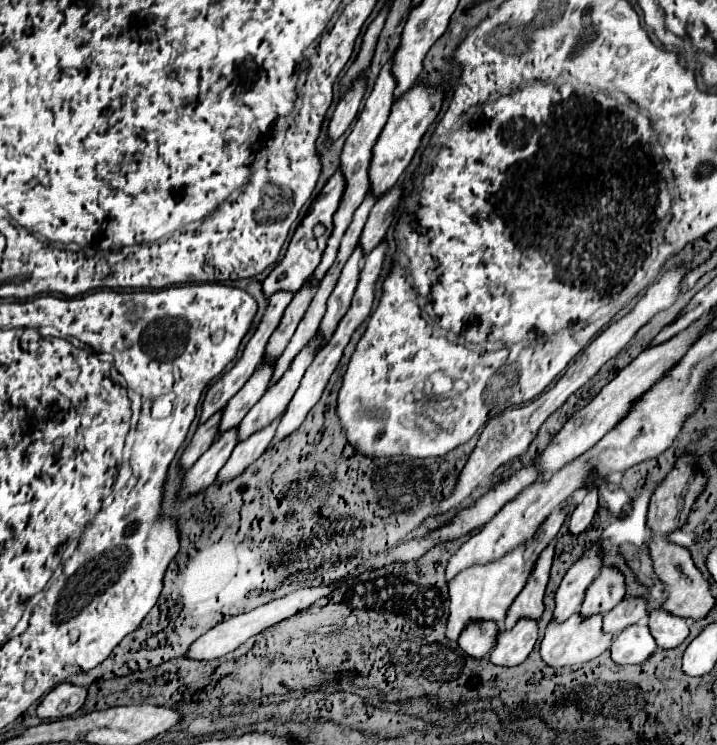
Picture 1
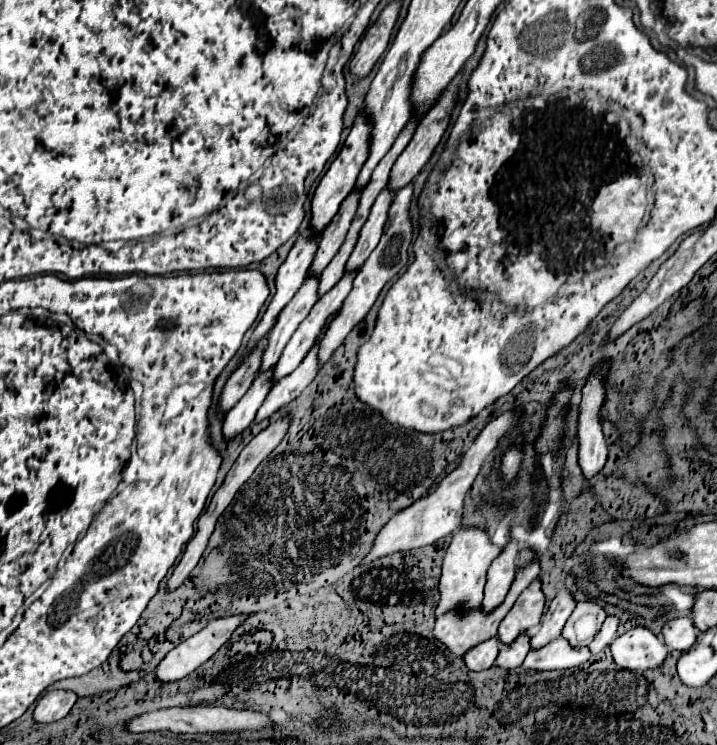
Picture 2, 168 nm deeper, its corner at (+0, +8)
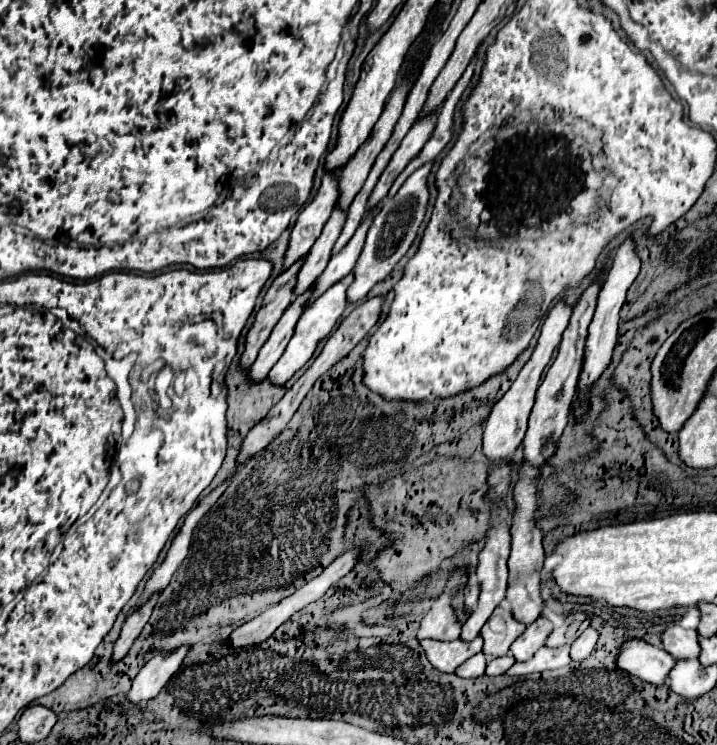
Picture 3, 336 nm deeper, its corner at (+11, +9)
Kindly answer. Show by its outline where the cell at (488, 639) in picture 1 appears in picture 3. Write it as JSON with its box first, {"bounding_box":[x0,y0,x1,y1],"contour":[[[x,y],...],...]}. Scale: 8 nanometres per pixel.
{"bounding_box":[456,652,486,678],"contour":[[[480,652],[474,658],[468,658],[464,664],[460,664],[458,670],[456,670],[456,676],[460,676],[460,678],[480,678],[480,676],[484,676],[484,670],[486,670],[486,656]]]}

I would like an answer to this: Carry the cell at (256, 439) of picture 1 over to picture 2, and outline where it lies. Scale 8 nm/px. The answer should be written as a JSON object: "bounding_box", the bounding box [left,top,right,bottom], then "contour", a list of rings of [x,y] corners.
{"bounding_box":[255,343,319,423],"contour":[[[315,343],[315,347],[307,353],[303,363],[291,375],[287,375],[285,379],[281,379],[273,385],[271,393],[267,395],[267,399],[263,401],[263,405],[259,407],[259,411],[255,415],[255,423],[261,423],[263,419],[269,419],[281,407],[289,405],[311,383],[311,379],[317,375],[317,353],[315,353],[317,345],[319,343]]]}

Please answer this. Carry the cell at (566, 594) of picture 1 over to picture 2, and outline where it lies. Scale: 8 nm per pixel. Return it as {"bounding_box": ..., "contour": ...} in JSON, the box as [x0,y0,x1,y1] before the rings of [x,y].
{"bounding_box":[531,589,577,649],"contour":[[[567,589],[559,591],[557,597],[551,601],[551,605],[549,605],[549,609],[547,609],[547,613],[541,621],[539,631],[531,637],[531,647],[533,649],[543,647],[549,641],[553,641],[555,637],[559,637],[561,631],[563,631],[565,621],[573,613],[575,605],[577,605],[577,601],[575,601],[575,595],[571,591],[567,591]]]}

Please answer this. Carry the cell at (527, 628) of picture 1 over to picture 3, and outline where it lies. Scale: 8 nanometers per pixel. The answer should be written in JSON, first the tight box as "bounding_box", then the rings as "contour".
{"bounding_box":[486,654,516,676],"contour":[[[506,654],[506,656],[500,656],[500,658],[490,658],[488,660],[488,666],[486,666],[486,676],[500,676],[500,674],[506,674],[506,670],[514,664],[516,660]]]}

